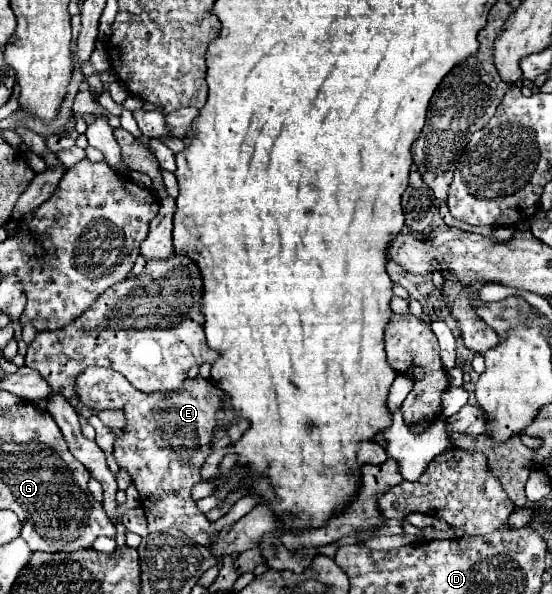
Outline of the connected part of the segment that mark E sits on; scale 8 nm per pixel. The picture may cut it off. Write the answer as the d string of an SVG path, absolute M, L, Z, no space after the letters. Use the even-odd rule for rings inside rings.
M202 375L186 379L180 391L168 395L144 395L136 391L126 403L124 413L128 425L114 443L114 459L132 477L140 493L140 503L146 511L148 531L180 529L200 545L216 541L212 525L204 513L198 511L190 489L200 481L200 467L210 455L210 441L216 431L216 411L220 409L220 389Z

